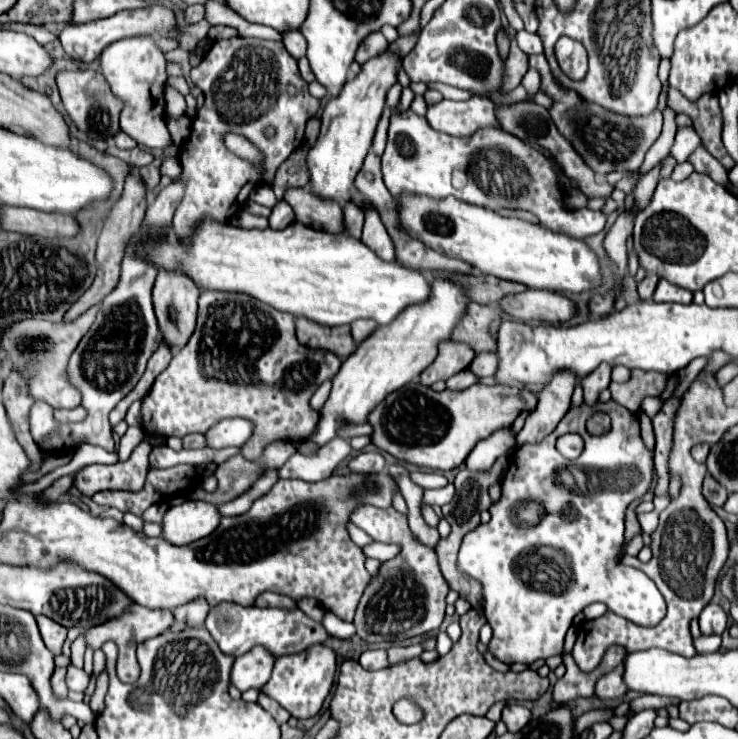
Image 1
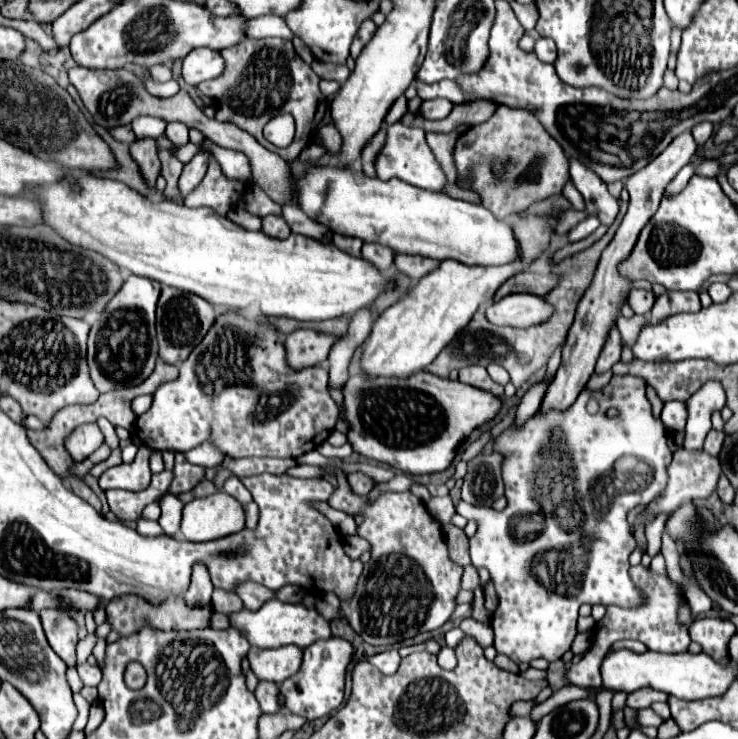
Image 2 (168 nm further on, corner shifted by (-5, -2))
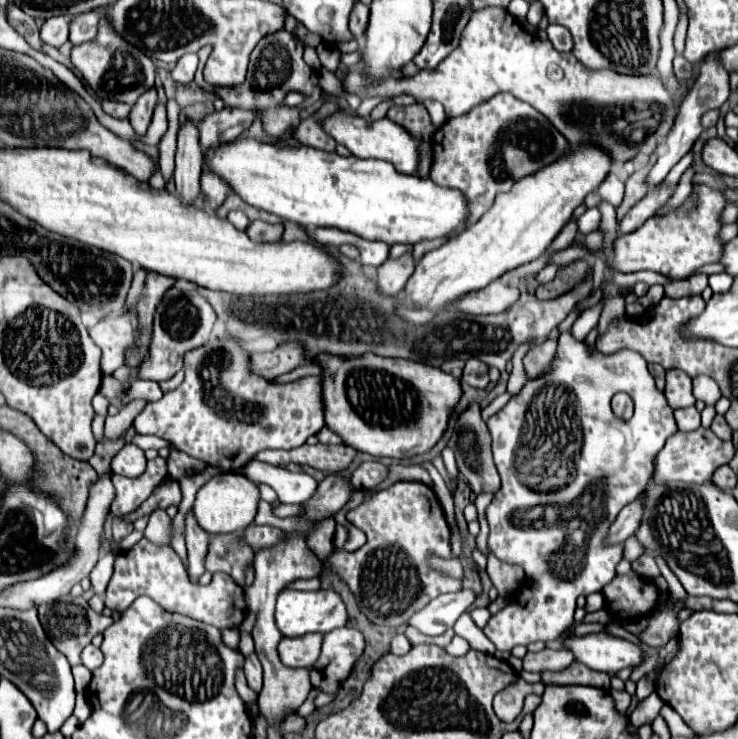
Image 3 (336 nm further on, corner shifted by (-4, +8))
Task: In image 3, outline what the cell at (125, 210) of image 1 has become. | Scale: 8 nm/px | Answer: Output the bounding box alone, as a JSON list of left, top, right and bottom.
[130,88,158,134]

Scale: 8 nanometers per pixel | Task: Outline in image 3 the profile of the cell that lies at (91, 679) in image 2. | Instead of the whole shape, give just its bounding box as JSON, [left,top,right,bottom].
[82,644,102,670]

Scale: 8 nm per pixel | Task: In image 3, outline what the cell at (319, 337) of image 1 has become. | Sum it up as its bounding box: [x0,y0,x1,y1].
[250,342,304,380]

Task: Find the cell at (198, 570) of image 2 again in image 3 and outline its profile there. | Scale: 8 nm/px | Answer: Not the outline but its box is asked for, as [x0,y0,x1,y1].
[186,510,208,580]

